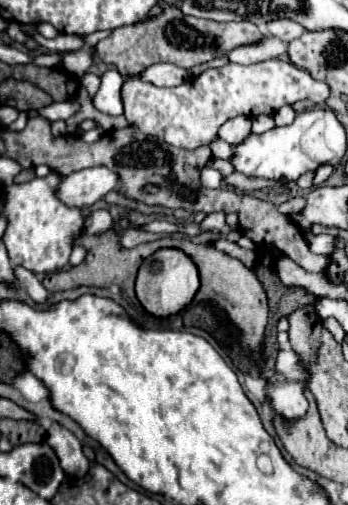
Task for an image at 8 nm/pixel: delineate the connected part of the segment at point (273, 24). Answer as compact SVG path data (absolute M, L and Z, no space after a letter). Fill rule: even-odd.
M289 18L271 20L271 22L267 24L267 30L269 30L269 34L277 36L277 38L283 40L283 42L291 42L293 38L299 38L299 36L305 32L301 24L293 22L293 20L289 20Z

